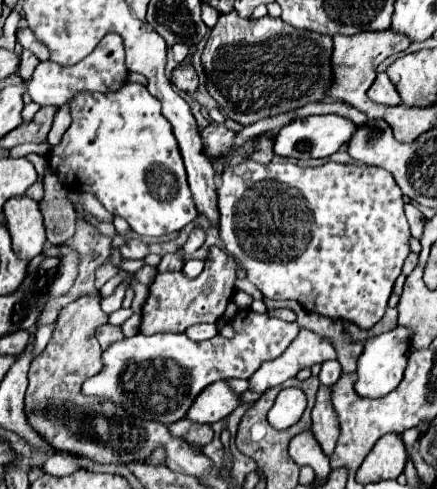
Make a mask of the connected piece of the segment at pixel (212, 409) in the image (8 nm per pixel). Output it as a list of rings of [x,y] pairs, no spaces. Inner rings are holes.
[[[216,381],[200,393],[200,397],[194,401],[192,409],[188,411],[188,419],[194,423],[216,423],[224,417],[228,417],[236,407],[240,407],[242,395],[234,393],[228,381]]]

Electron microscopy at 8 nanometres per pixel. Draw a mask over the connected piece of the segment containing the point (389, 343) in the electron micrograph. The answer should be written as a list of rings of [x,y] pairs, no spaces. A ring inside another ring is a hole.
[[[396,327],[388,333],[382,333],[378,337],[370,337],[364,345],[364,353],[358,359],[358,381],[356,381],[356,391],[362,397],[380,397],[398,387],[398,383],[404,377],[404,369],[408,365],[408,355],[410,355],[410,337],[412,331],[408,327]]]

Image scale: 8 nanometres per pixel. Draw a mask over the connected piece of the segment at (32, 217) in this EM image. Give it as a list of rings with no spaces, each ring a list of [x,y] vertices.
[[[26,195],[10,197],[4,203],[4,215],[8,217],[14,253],[26,261],[40,255],[46,243],[46,233],[38,203]]]

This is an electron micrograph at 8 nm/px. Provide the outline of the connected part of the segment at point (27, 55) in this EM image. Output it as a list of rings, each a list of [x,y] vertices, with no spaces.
[[[22,51],[22,55],[20,55],[20,67],[18,67],[18,75],[20,75],[22,79],[30,79],[38,63],[40,63],[40,61],[36,59],[36,55],[34,55],[32,51]]]

